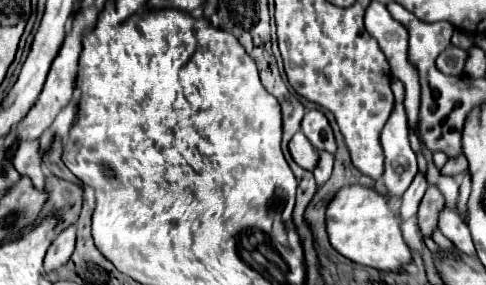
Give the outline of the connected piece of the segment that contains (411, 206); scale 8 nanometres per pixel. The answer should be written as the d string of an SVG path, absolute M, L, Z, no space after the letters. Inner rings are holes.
M418 171L416 177L414 177L414 181L412 181L410 187L406 189L406 193L402 195L402 207L400 207L400 213L402 213L404 219L416 215L416 211L418 211L418 203L420 203L420 199L422 199L426 187L428 187L428 181L426 181L424 173Z

